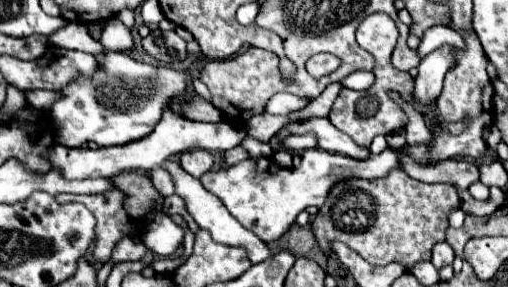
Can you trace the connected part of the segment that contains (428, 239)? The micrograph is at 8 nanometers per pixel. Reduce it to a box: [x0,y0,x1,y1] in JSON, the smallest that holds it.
[312,168,460,270]

